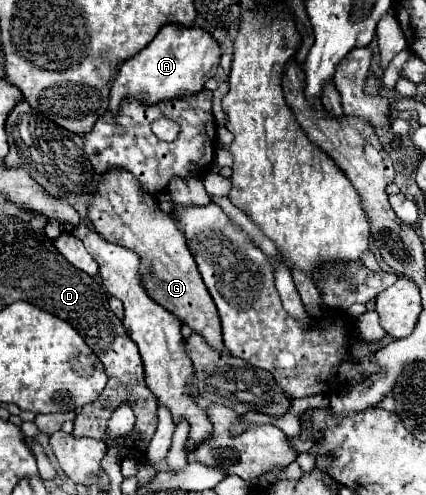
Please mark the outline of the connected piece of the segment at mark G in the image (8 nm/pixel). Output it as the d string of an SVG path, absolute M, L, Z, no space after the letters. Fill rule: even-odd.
M120 170L106 172L102 176L102 182L98 184L98 196L90 204L88 218L102 238L120 244L140 256L142 284L160 306L176 314L194 332L202 334L212 348L228 352L222 344L220 318L216 306L204 282L200 280L200 272L196 268L194 256L186 246L184 234L178 230L172 216L164 214L158 208L158 200L154 200L140 188L138 180L132 178L132 174Z

